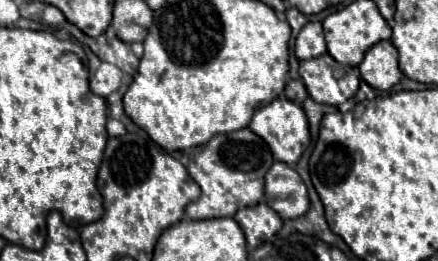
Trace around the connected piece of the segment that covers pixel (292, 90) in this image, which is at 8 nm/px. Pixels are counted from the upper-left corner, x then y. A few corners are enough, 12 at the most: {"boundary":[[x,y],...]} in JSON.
{"boundary":[[301,80],[287,82],[285,94],[303,104],[309,96]]}

